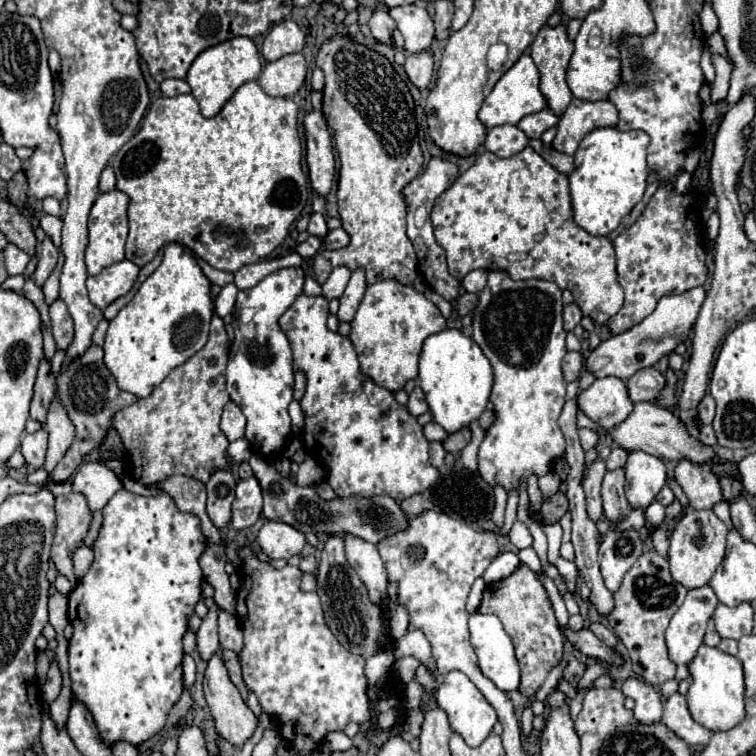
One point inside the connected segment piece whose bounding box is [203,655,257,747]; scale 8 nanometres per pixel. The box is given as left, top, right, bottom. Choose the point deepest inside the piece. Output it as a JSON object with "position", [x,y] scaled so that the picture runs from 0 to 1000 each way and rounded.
{"position":[311,955]}

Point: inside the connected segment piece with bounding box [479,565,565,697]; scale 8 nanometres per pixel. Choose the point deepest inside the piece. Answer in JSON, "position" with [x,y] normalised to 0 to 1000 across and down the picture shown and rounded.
{"position":[687,794]}

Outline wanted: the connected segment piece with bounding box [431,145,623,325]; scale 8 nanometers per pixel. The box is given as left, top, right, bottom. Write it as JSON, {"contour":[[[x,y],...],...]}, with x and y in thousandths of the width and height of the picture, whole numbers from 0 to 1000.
{"contour":[[[700,192],[679,208],[657,208],[636,200],[631,213],[586,255],[570,279],[578,321],[591,335],[594,361],[612,369],[626,356],[668,358],[676,369],[724,369],[758,388],[774,419],[798,430],[824,403],[824,382],[816,374],[813,329],[803,313],[782,313],[758,292],[753,234],[726,218]]]}

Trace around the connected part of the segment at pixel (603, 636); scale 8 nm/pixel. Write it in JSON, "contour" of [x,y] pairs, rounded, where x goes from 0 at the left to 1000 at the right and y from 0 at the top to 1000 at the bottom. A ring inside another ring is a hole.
{"contour":[[[784,824],[784,827],[779,827],[779,832],[806,856],[806,858],[813,858],[813,853],[816,853],[816,843],[811,840],[811,835],[808,832],[803,832],[800,827],[795,827],[795,824]]]}

